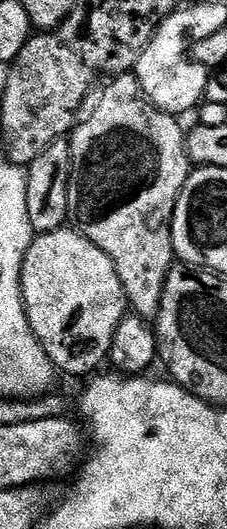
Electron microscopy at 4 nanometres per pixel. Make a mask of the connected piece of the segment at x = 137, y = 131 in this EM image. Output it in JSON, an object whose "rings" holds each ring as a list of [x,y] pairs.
{"rings":[[[126,72],[114,79],[103,92],[87,124],[79,123],[69,137],[76,188],[82,191],[82,220],[86,223],[86,237],[112,258],[129,307],[143,318],[154,318],[160,310],[170,269],[176,264],[172,225],[186,190],[186,182],[192,175],[187,131],[175,115],[161,111],[146,98],[140,81],[133,73]]]}

